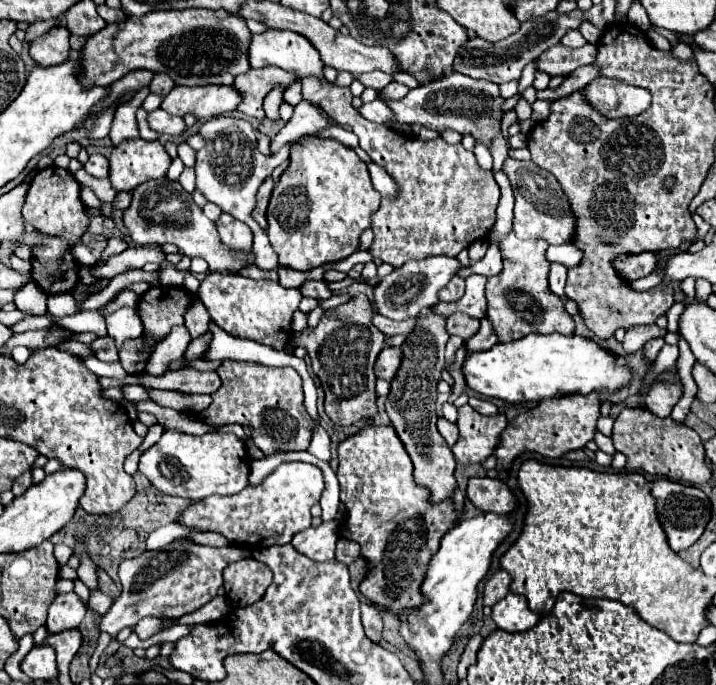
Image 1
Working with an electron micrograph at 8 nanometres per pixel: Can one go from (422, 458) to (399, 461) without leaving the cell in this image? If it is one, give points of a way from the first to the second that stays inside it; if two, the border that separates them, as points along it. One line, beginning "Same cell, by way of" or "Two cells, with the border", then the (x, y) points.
Two cells, with the border (392, 425), (411, 457), (417, 484), (426, 488), (426, 491), (429, 493), (428, 501), (434, 505), (442, 504), (444, 501), (452, 501)

